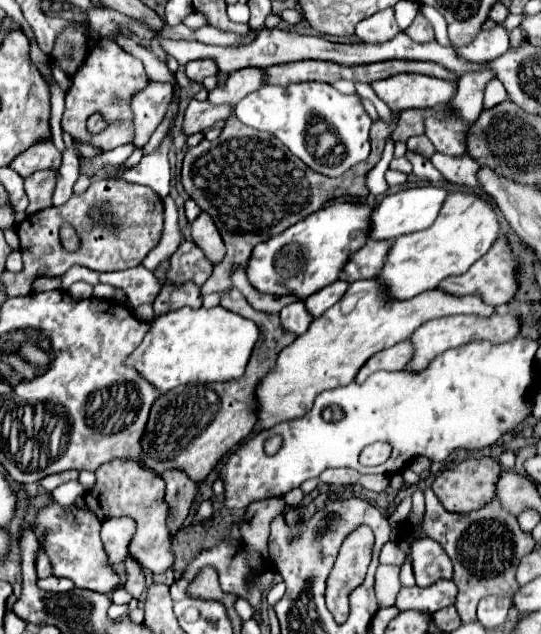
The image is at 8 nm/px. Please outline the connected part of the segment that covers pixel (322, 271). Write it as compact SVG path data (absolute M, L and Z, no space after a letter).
M333 202L315 214L309 214L303 222L283 230L275 238L255 246L251 260L247 264L249 282L265 294L293 294L297 298L307 298L323 286L339 278L343 262L365 246L367 238L367 218L375 210L367 202Z

